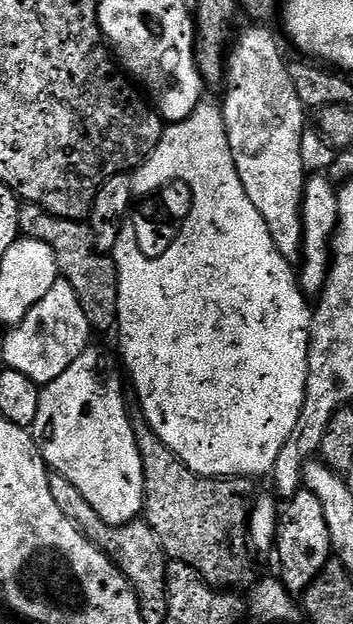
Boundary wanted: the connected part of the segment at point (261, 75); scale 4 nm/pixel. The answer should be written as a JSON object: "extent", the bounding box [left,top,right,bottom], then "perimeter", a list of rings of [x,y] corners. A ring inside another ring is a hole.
{"extent":[220,26,308,262],"perimeter":[[[250,26],[247,32],[237,33],[228,52],[228,67],[224,77],[226,97],[220,100],[224,126],[228,134],[228,146],[232,146],[232,158],[236,162],[236,174],[244,182],[244,194],[252,201],[252,206],[260,210],[272,242],[284,259],[294,262],[302,254],[302,195],[306,192],[308,173],[304,162],[300,162],[300,138],[308,127],[308,109],[300,102],[296,86],[290,77],[290,64],[282,57],[278,40],[266,26]]]}

